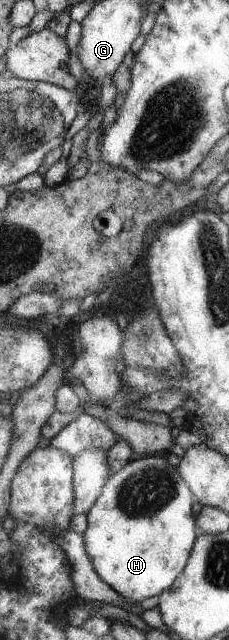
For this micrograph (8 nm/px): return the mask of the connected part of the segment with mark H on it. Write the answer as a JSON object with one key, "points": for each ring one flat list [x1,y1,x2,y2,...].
{"points":[[165,455,136,456,107,480,102,495,87,514,88,529,83,537,98,575,121,597,137,605,170,589,188,565,200,535,197,517,192,513,192,502,196,500,177,467,172,467]]}

